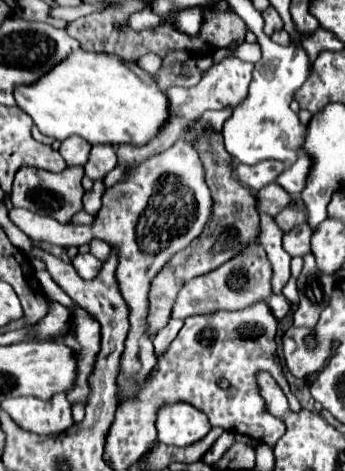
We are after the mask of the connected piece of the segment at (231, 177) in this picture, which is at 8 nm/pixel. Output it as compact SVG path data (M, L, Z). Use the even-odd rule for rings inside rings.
M215 133L205 135L195 143L195 149L205 165L205 181L207 181L211 193L215 193L213 217L207 223L205 231L185 251L177 253L151 281L151 291L149 291L151 313L147 317L151 335L155 335L159 329L163 329L169 323L173 301L187 279L193 279L197 275L203 275L203 273L209 273L209 271L221 267L225 261L237 257L245 247L255 243L259 237L259 213L255 209L255 199L251 197L249 189L245 189L237 181L235 173L231 171L229 153L223 147L223 137L215 135Z

